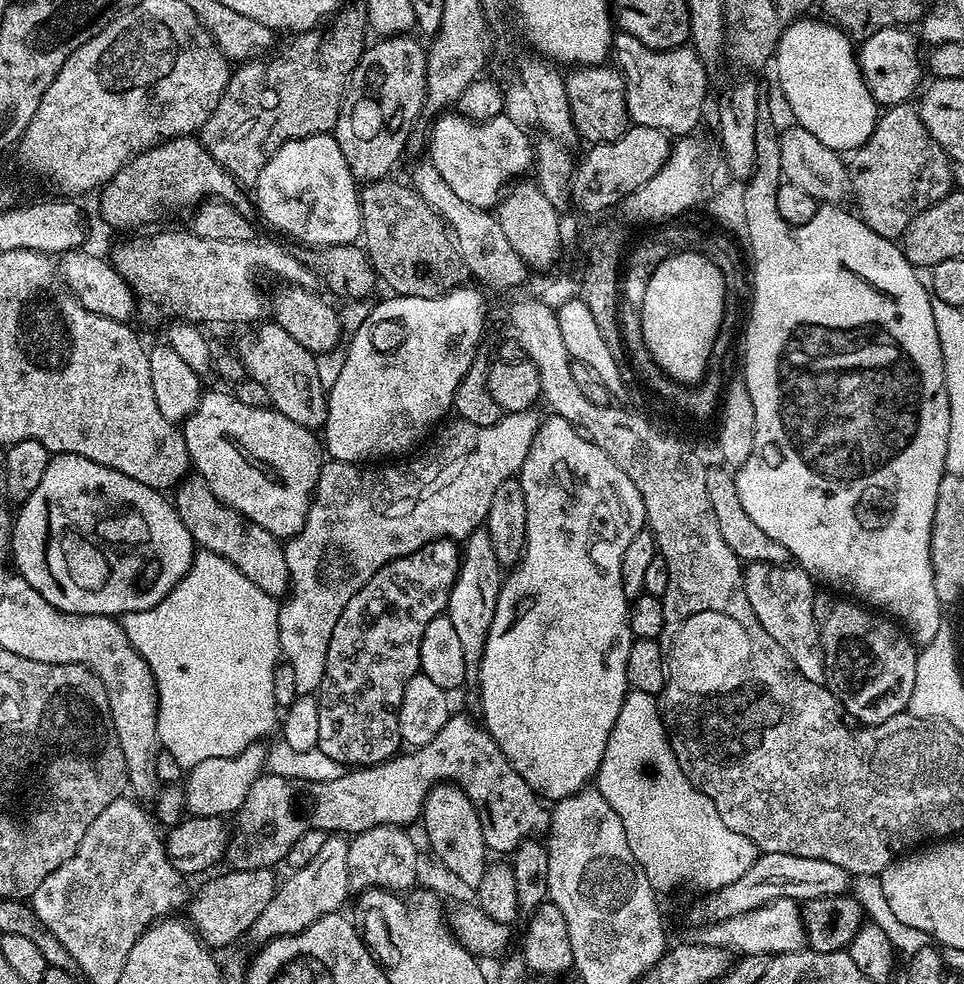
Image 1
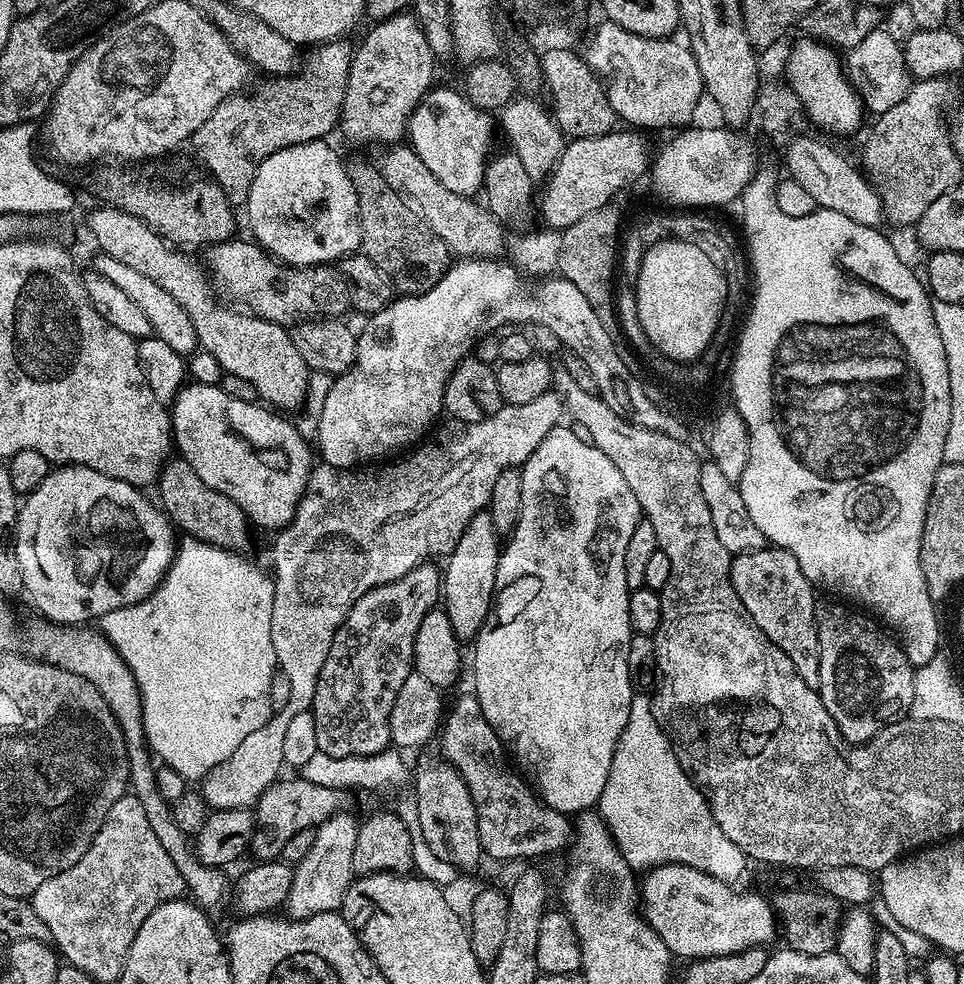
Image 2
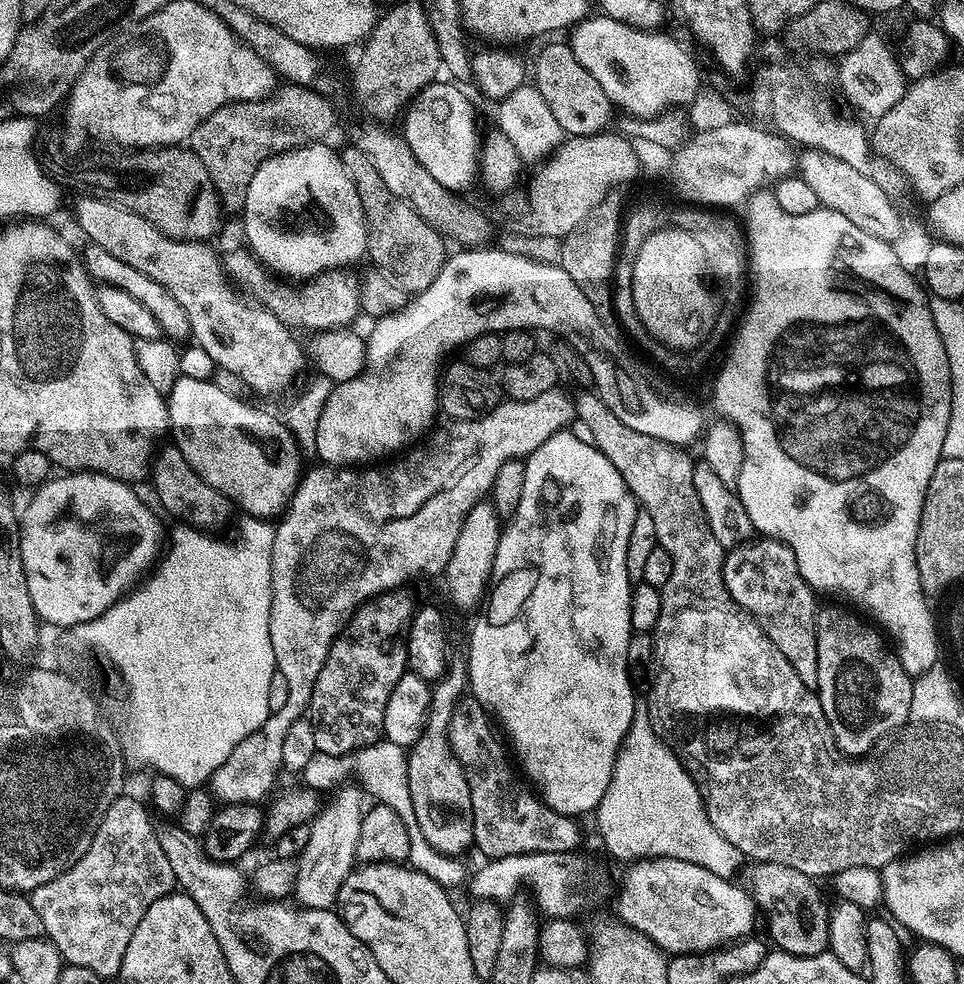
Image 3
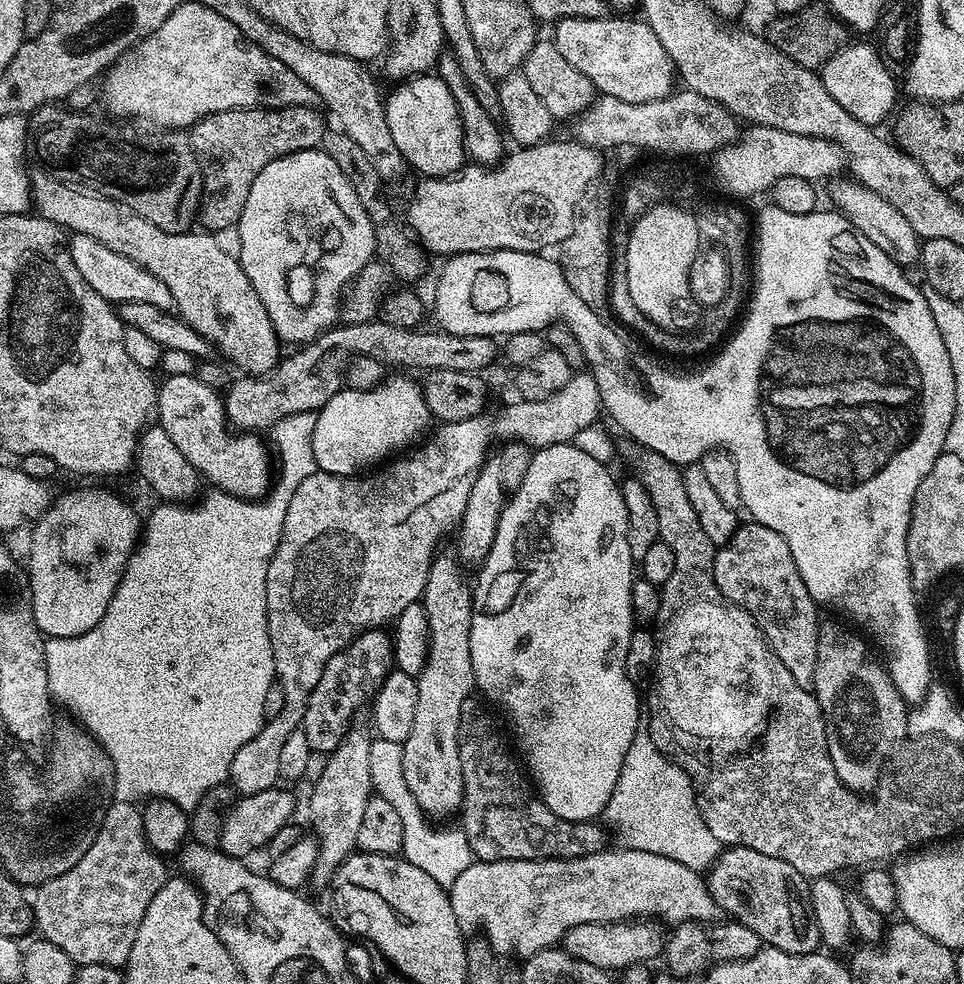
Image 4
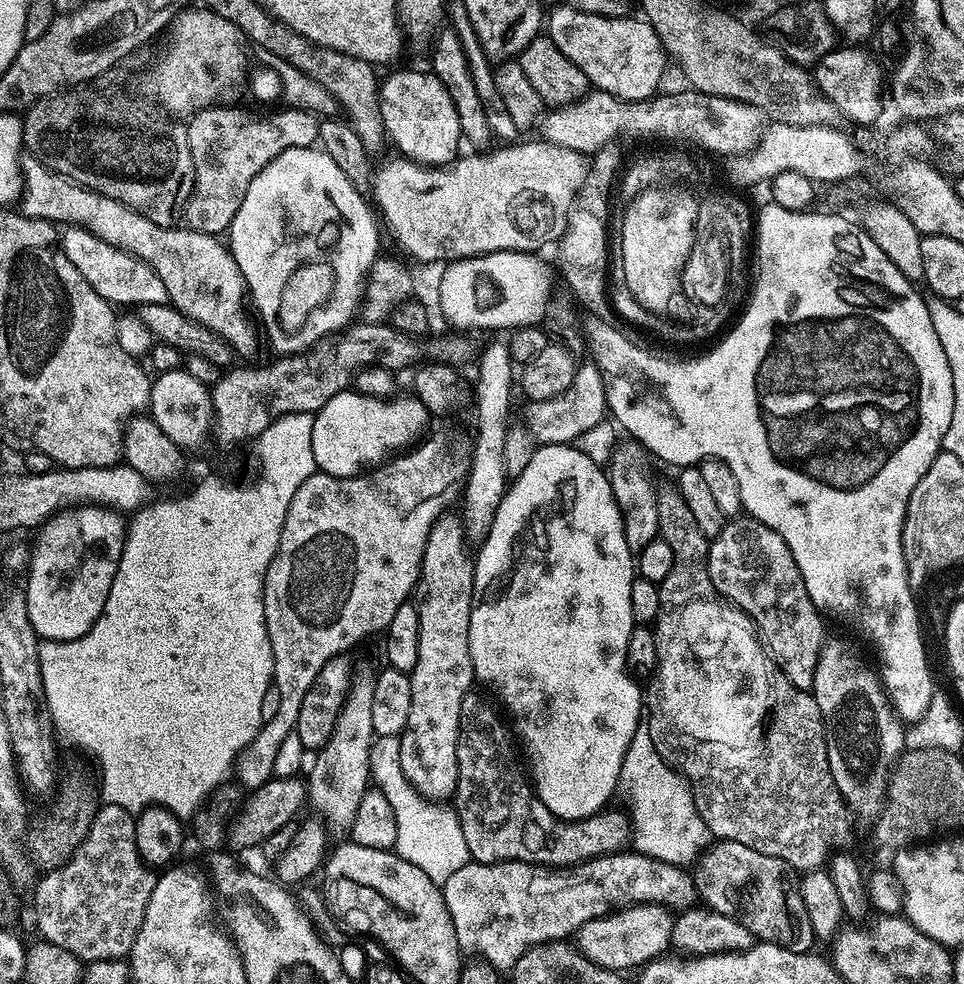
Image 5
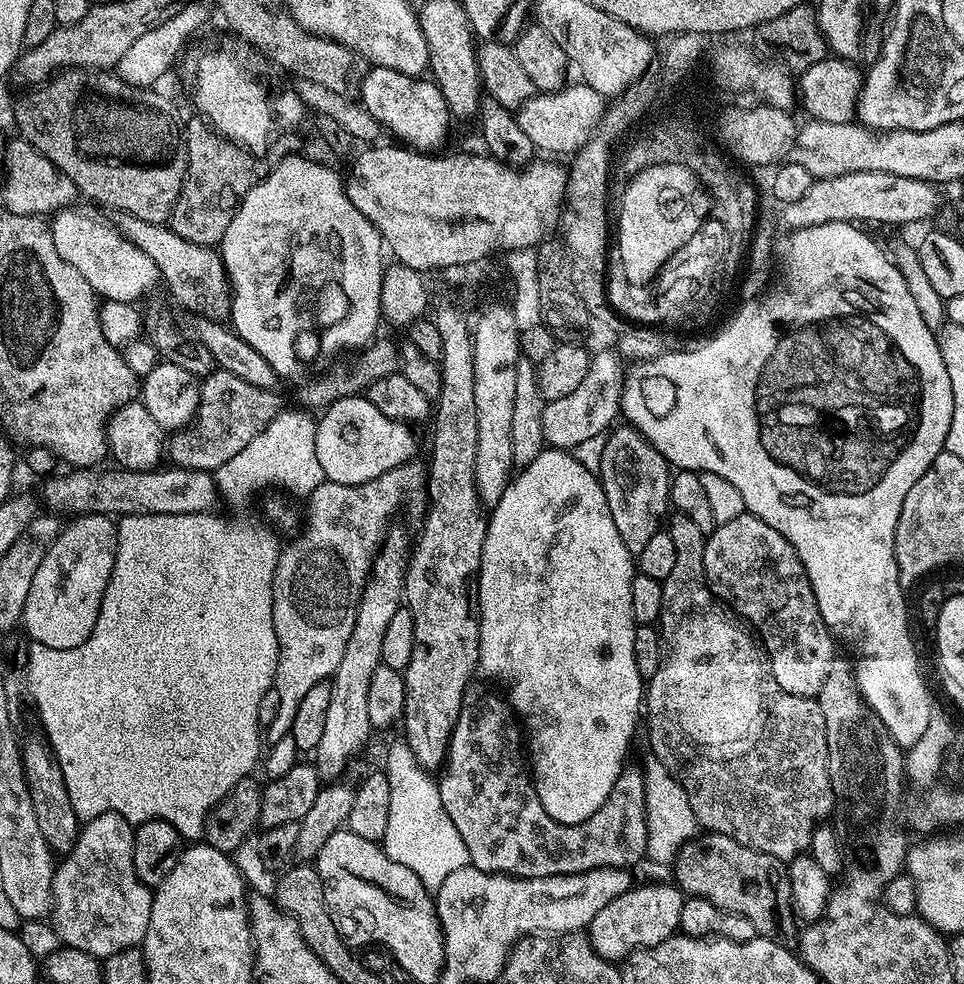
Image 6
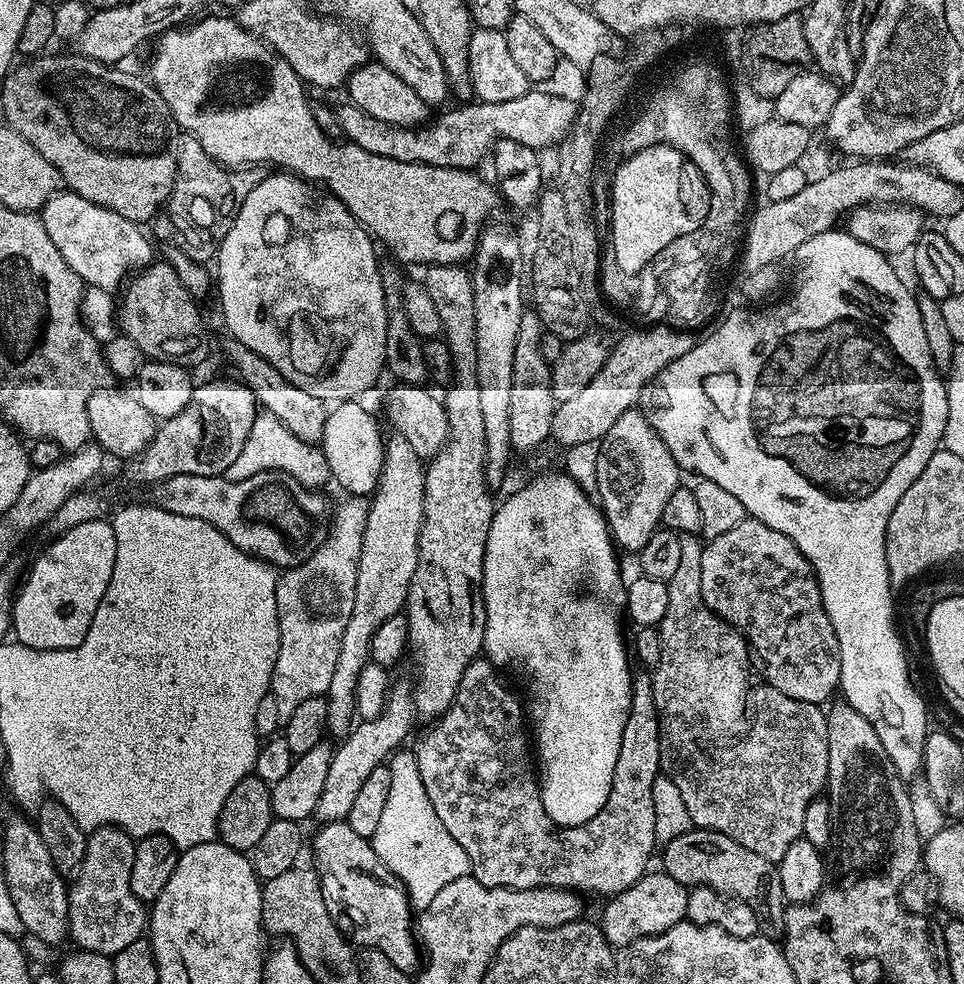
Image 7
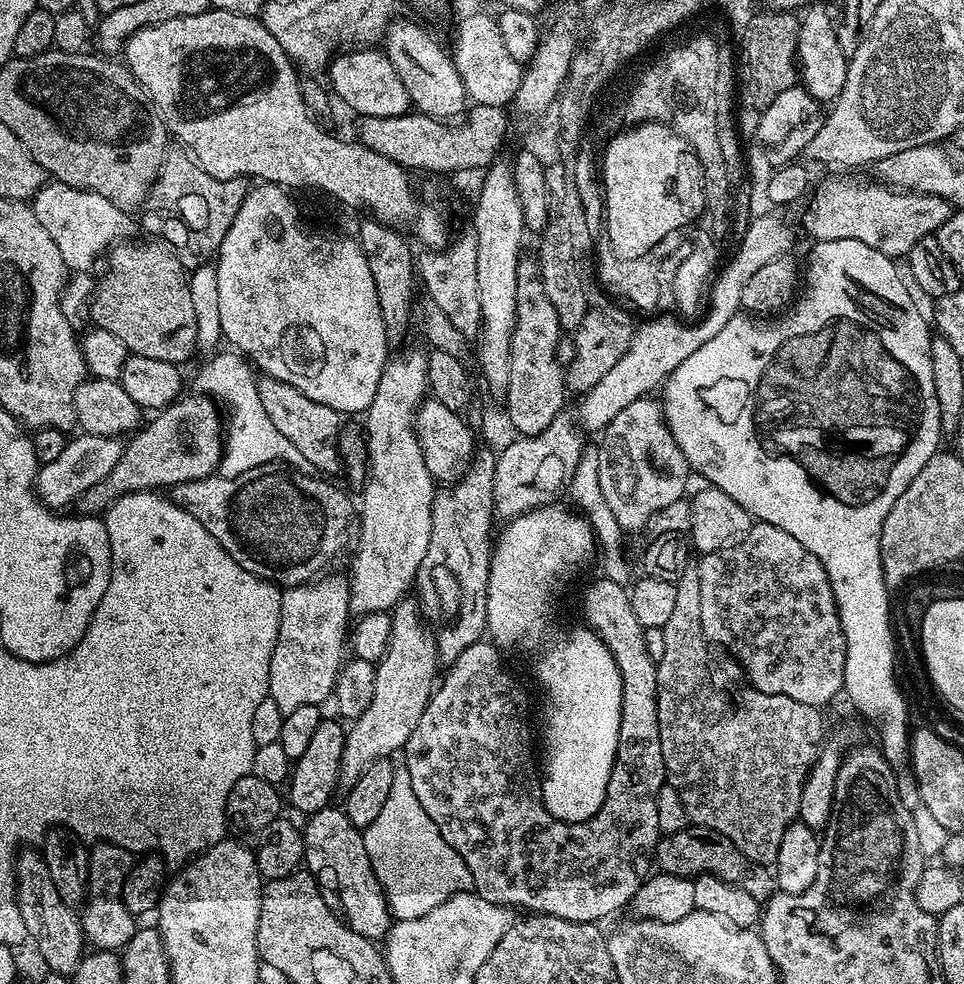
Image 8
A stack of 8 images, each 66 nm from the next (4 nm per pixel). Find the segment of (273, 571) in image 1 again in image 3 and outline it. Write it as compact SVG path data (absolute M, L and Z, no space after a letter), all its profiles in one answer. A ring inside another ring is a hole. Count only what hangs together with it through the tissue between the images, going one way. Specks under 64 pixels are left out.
M171 442L165 444L165 448L161 447L150 460L150 481L156 487L161 506L173 516L173 521L187 522L202 530L215 529L215 524L227 518L230 501L196 473L194 466L182 458L182 450L178 450Z

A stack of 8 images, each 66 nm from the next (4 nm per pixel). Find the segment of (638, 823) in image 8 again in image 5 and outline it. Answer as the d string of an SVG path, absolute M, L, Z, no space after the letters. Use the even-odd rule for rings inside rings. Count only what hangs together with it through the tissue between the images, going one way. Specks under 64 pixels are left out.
M476 695L462 698L464 714L459 751L462 792L464 788L462 823L469 857L478 864L517 860L518 863L545 868L571 868L599 856L625 851L634 836L629 813L609 807L584 820L557 818L536 797L529 773L522 760L520 765L516 757L517 741L513 729L508 729L503 718Z

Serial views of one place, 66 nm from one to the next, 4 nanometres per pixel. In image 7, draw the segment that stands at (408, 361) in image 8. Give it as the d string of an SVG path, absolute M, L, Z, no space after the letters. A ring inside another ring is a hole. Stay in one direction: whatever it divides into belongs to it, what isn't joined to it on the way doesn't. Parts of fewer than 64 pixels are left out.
M395 434L387 437L380 480L368 505L366 530L358 560L358 578L354 582L354 610L350 610L350 622L346 622L342 646L338 650L338 666L334 666L334 678L330 678L326 693L326 728L336 738L347 736L357 719L356 690L360 686L360 672L370 662L370 642L374 638L374 630L378 630L386 618L401 615L408 602L414 566L418 566L420 527L424 521L425 467L425 461L414 454L406 438Z

